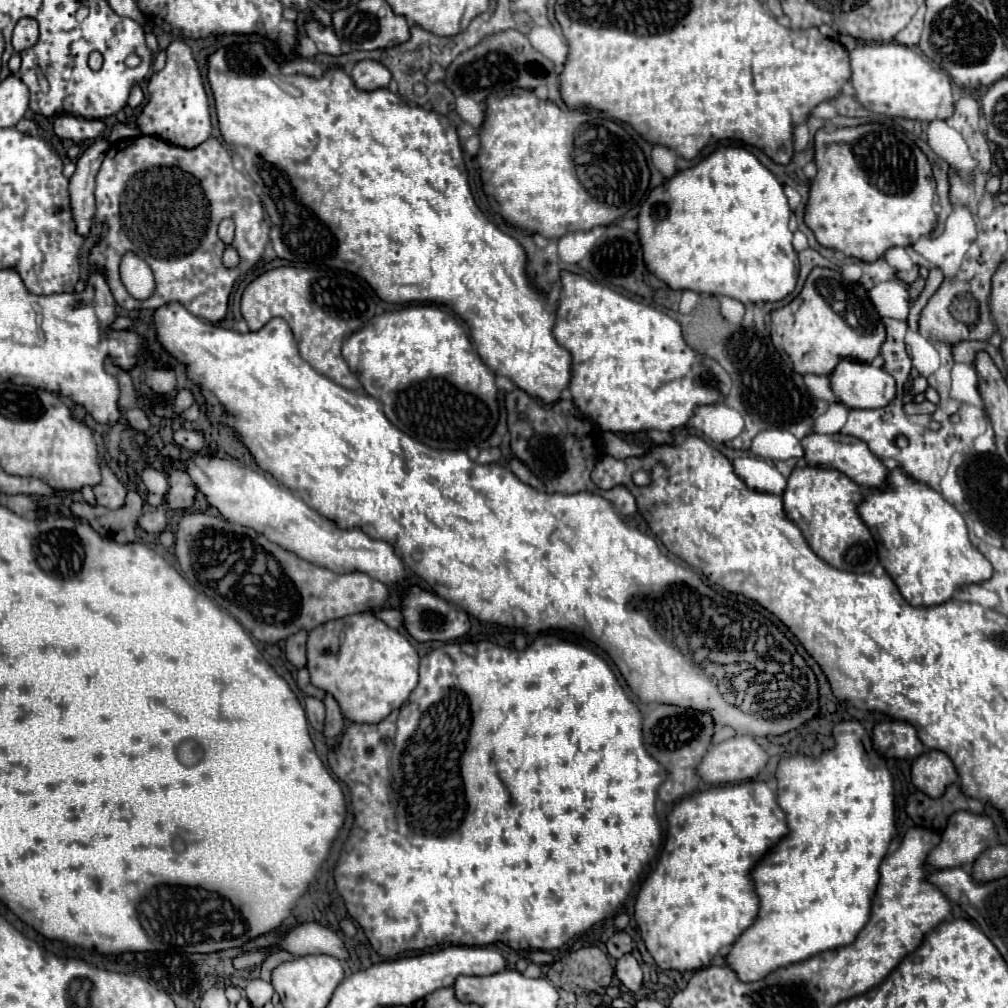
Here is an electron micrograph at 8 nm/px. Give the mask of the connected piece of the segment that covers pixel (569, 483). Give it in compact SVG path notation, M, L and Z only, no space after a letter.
M513 390L505 398L507 404L507 424L511 434L513 454L543 482L547 494L577 494L577 492L597 492L623 516L635 516L637 504L631 492L617 486L611 492L595 490L591 484L591 470L597 460L605 456L605 444L597 424L587 418L569 398L561 398L553 406L543 406L537 398L527 396L523 390Z

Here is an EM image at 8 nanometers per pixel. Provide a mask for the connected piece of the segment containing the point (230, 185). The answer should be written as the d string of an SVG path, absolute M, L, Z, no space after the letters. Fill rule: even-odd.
M157 136L121 138L113 142L97 174L95 200L97 200L97 220L107 224L109 232L105 238L97 242L97 248L89 250L89 264L105 272L107 276L105 280L115 296L115 302L123 310L141 310L141 308L157 310L169 300L177 300L193 316L203 318L211 324L217 324L227 316L229 294L235 280L261 260L263 250L269 242L269 216L265 208L261 206L261 200L257 198L251 182L243 176L243 172L235 170L231 154L215 138L207 138L203 144L191 150L169 144ZM223 218L231 218L235 222L233 248L239 252L241 264L233 270L227 270L221 264L221 254L225 250L225 244L217 236L217 226ZM129 250L135 252L139 258L143 258L155 274L157 286L155 286L155 294L149 300L141 302L131 298L131 294L125 290L125 286L119 280L119 262L121 262L121 256Z

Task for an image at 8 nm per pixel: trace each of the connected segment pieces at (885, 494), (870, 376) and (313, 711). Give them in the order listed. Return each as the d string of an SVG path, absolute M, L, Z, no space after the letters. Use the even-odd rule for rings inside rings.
M889 472L887 490L871 490L859 514L879 544L879 562L911 606L945 604L959 588L983 584L993 576L991 562L971 544L957 508L933 488L901 472Z
M843 360L829 380L841 404L849 408L885 408L897 394L895 378L873 364L851 364Z
M307 696L305 698L305 714L309 724L313 724L315 730L323 730L323 718L325 718L325 706L321 700ZM321 724L321 726L319 726Z

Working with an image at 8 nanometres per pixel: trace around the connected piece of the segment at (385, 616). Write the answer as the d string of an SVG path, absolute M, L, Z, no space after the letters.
M385 608L385 610L379 610L377 612L377 618L383 620L387 626L391 628L399 628L403 624L403 618L401 618L401 612L395 610L395 608Z

